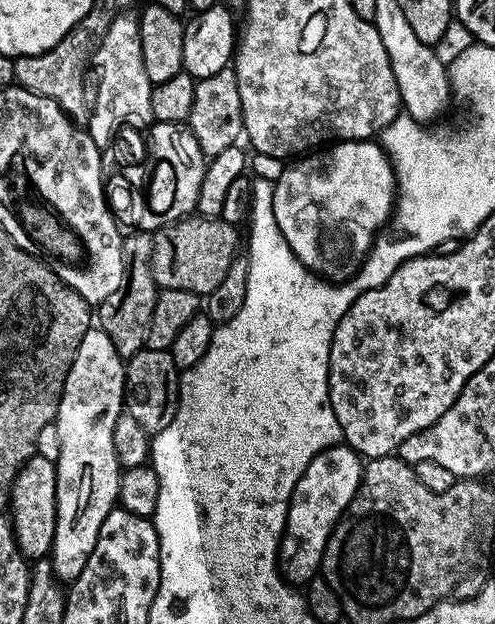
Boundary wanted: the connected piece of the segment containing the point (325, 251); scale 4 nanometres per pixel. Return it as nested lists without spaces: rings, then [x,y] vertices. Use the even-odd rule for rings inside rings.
[[[341,141],[331,144],[327,149],[305,154],[285,167],[288,168],[274,179],[272,189],[276,227],[282,237],[286,237],[298,261],[302,261],[308,270],[325,281],[347,280],[360,270],[376,236],[384,230],[394,214],[396,175],[387,153],[376,141]]]

